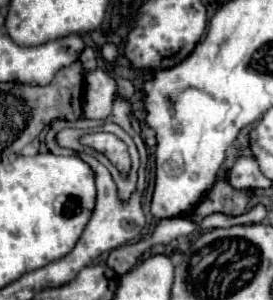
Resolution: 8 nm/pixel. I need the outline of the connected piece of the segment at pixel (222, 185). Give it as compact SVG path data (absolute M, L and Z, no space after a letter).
M226 171L226 175L222 179L218 179L214 183L214 187L206 193L206 197L198 203L198 207L192 211L192 221L200 223L204 217L208 217L214 211L222 211L228 215L240 215L246 211L250 197L252 197L252 189L234 189L228 181L230 171Z

